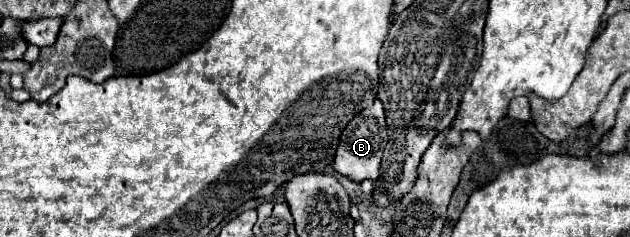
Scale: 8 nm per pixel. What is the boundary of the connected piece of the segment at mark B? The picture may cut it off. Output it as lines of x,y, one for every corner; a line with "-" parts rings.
375,100
371,108
359,112
343,130
341,142
333,160
333,170
347,176
349,180
361,184
363,180
377,180
379,178
379,164
383,158
383,150
387,146
387,126
385,126
385,112
381,100

